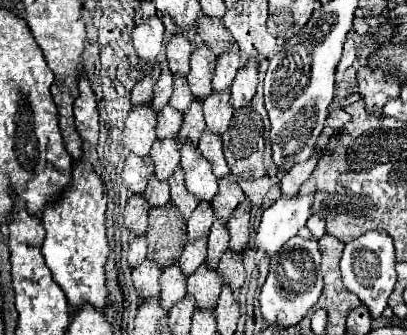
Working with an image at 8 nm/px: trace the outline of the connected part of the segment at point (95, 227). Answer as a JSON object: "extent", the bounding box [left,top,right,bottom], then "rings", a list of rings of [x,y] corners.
{"extent":[43,72,109,316],"rings":[[[81,72],[81,80],[79,80],[79,98],[75,100],[75,126],[77,132],[83,140],[81,148],[83,148],[83,158],[81,162],[75,162],[73,166],[73,182],[69,186],[69,190],[63,192],[63,196],[55,202],[49,204],[43,210],[43,226],[45,226],[45,242],[43,242],[43,256],[45,262],[53,274],[53,280],[59,284],[59,288],[65,292],[67,302],[71,306],[71,316],[83,306],[83,304],[91,304],[97,312],[105,312],[105,308],[109,306],[109,294],[105,288],[105,262],[109,256],[109,244],[107,244],[107,234],[105,234],[105,210],[107,210],[107,192],[105,192],[105,184],[101,180],[101,164],[97,158],[97,140],[99,140],[99,120],[97,120],[97,106],[95,106],[95,96],[91,90],[89,80],[85,78],[85,74]]]}

